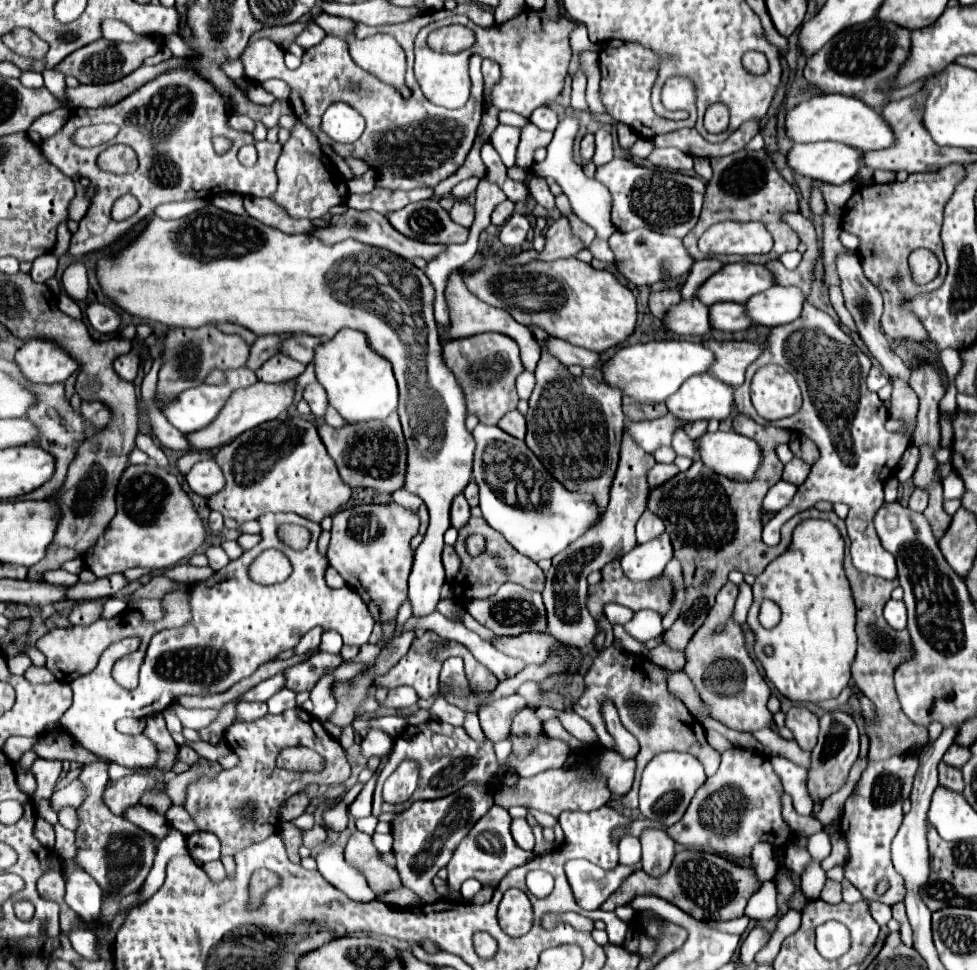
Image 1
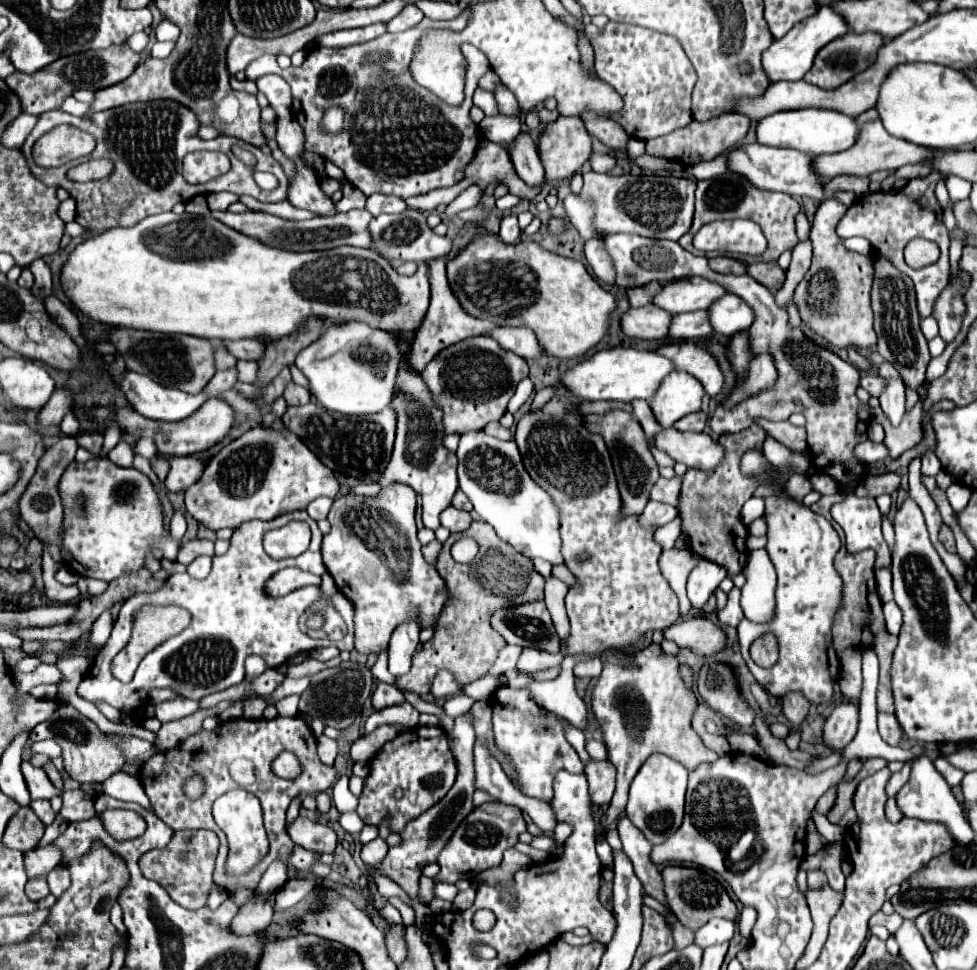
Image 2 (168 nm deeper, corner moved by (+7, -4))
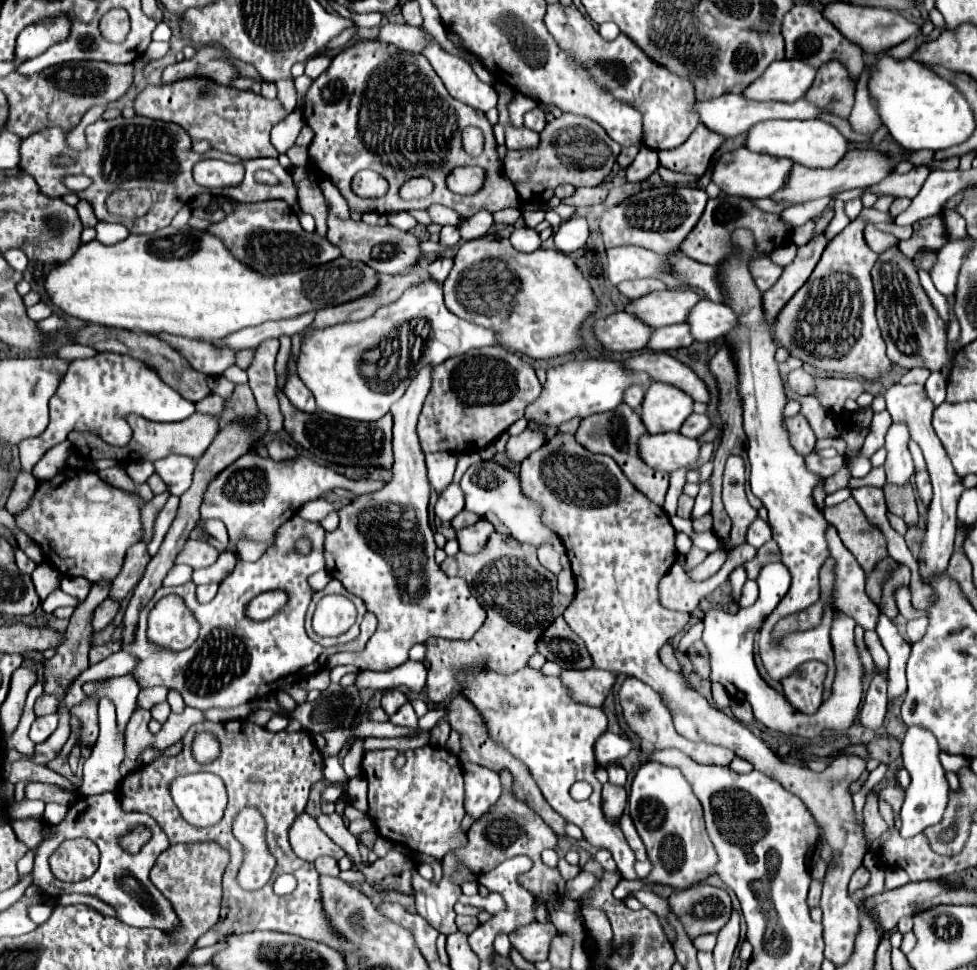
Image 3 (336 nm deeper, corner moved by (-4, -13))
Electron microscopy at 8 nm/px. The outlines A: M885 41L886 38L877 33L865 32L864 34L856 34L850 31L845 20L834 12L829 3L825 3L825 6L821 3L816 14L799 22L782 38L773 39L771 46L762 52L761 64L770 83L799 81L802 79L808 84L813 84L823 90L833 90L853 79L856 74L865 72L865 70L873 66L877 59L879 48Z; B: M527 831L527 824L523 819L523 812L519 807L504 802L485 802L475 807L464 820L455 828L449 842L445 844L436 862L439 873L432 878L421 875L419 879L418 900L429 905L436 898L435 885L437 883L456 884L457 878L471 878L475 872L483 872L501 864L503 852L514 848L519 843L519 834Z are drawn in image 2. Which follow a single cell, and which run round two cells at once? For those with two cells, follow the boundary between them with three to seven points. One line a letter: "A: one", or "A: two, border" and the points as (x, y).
A: two, border (848, 29), (844, 34), (826, 43), (814, 55), (811, 66), (802, 78)
B: one

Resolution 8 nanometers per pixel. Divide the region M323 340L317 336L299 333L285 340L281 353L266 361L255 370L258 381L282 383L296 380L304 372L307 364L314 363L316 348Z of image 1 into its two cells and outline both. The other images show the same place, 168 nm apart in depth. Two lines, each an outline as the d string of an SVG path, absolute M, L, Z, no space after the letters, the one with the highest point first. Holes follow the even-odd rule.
M299 333L292 336L292 339L283 342L281 354L290 356L304 365L312 364L314 363L316 348L322 343L323 340L320 337Z
M278 353L263 366L255 370L258 381L266 383L282 383L296 380L304 372L306 365L290 358L290 356Z

